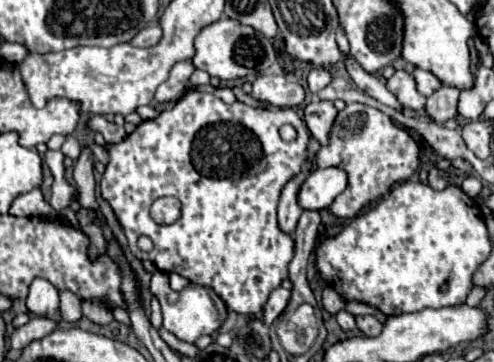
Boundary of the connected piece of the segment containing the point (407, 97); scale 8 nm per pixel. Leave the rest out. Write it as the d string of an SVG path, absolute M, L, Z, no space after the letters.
M396 70L388 80L386 88L398 98L398 102L408 110L422 110L426 104L426 98L416 90L416 82L412 74L406 70Z

